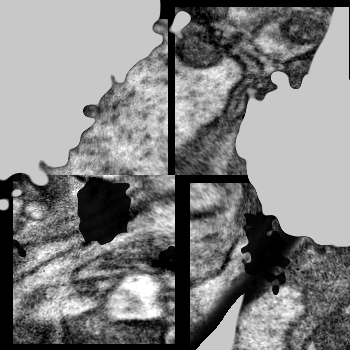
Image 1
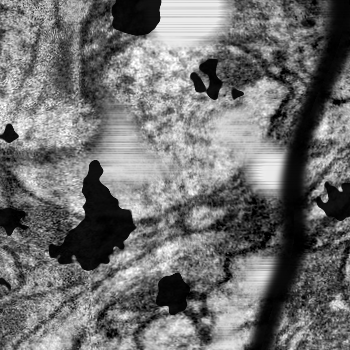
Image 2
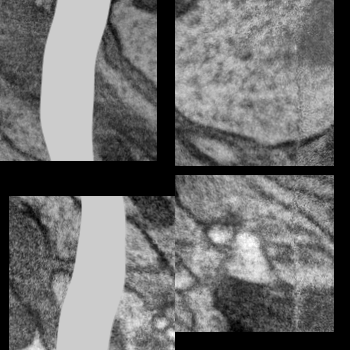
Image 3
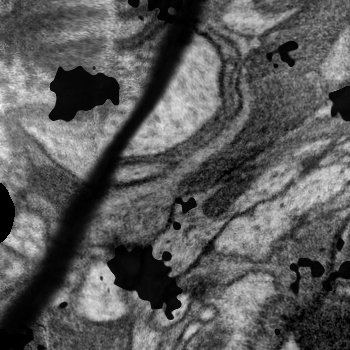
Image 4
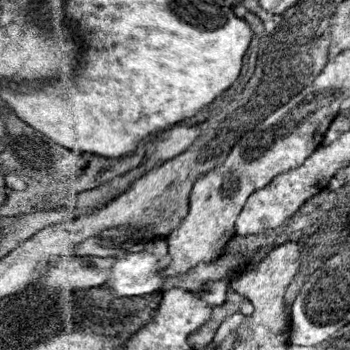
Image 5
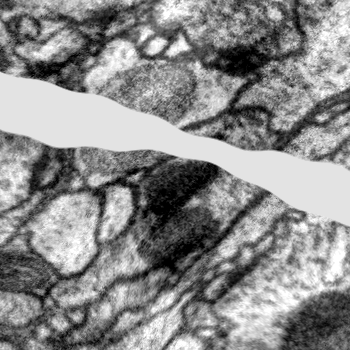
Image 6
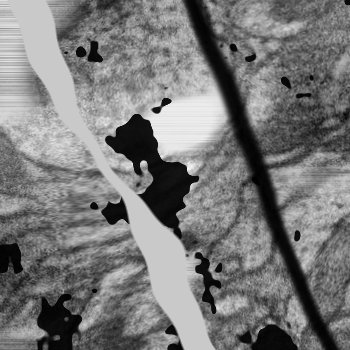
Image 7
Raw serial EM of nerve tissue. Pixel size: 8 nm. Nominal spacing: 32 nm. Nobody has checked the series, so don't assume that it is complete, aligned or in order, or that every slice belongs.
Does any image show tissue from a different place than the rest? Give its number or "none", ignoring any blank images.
6

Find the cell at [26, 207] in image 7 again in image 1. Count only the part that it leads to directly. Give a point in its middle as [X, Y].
[35, 210]

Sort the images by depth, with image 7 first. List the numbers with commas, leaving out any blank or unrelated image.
7, 3, 4, 1, 5, 2

